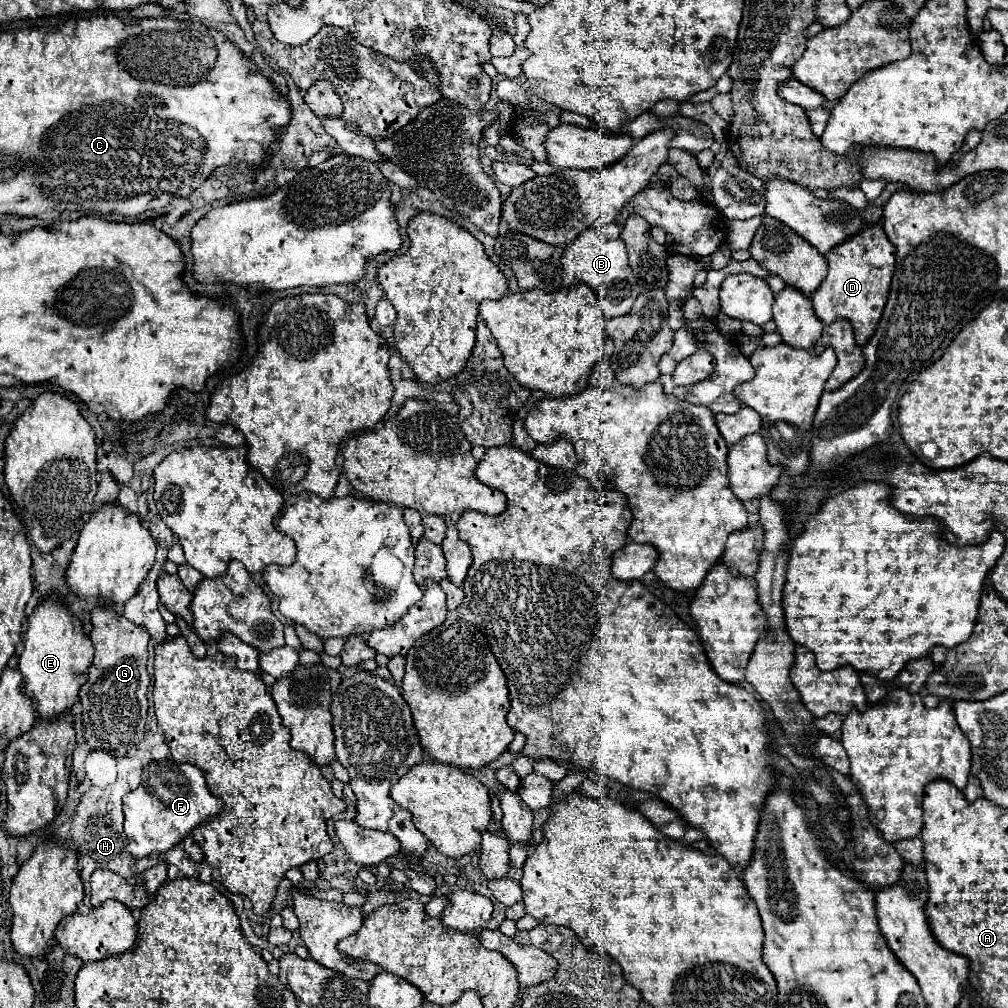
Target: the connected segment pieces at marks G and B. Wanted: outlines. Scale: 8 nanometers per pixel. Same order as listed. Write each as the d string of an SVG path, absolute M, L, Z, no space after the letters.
M110 607L92 609L94 661L88 669L88 681L80 687L84 737L90 749L108 751L114 757L124 757L128 747L138 745L144 739L146 711L148 711L148 685L150 675L146 671L150 633Z
M584 231L574 243L570 243L562 255L562 285L572 287L578 283L590 285L600 299L608 299L616 303L616 317L628 315L640 293L640 285L626 259L624 241L622 239L614 239L614 241L598 239L598 235L588 233L588 231Z

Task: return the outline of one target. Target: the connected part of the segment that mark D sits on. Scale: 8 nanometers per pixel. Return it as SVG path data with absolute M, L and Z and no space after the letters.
M880 223L866 225L858 235L840 243L840 247L836 245L832 251L828 251L828 275L810 297L816 317L820 317L820 321L826 325L840 319L848 319L854 327L856 345L864 347L868 339L874 335L882 311L886 307L890 279L896 261L894 253L896 249L888 241L888 237L884 237Z

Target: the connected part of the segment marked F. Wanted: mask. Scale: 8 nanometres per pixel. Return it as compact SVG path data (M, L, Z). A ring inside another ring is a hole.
M154 761L144 769L142 773L142 783L136 791L130 791L124 797L124 833L128 837L128 851L132 857L148 857L150 853L164 853L176 843L182 841L196 825L200 825L204 819L214 817L222 809L222 801L210 795L204 779L200 779L200 769L194 769L192 765L180 765L176 761Z

